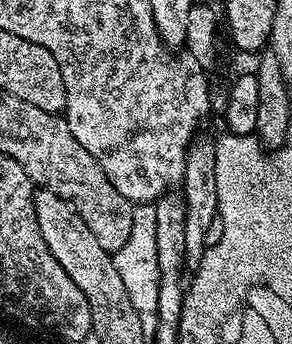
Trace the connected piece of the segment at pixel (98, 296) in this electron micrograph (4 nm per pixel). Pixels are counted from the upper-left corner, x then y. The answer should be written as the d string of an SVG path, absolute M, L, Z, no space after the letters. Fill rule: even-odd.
M41 187L36 193L36 217L42 238L46 238L46 246L50 246L50 252L58 258L58 266L74 278L74 286L86 294L86 302L102 300L102 304L112 304L114 300L130 300L130 294L126 294L126 286L115 268L113 253L98 246L98 238L90 234L90 226L86 226L72 205L50 189Z

